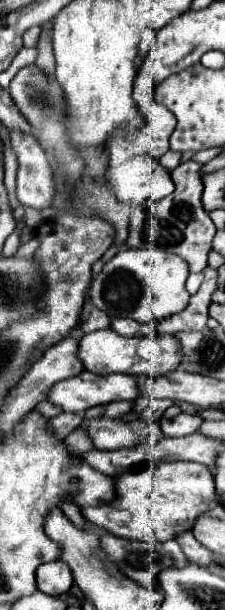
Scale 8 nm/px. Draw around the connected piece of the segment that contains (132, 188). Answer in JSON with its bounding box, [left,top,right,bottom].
[108,137,173,205]

